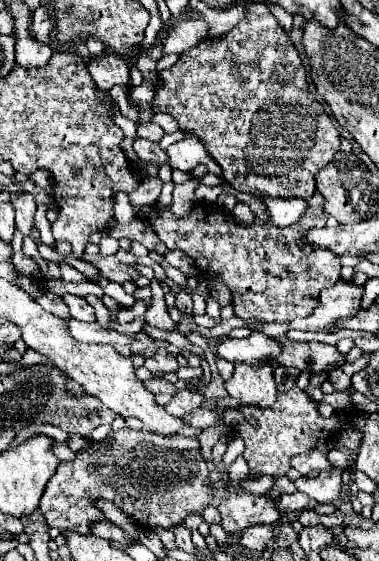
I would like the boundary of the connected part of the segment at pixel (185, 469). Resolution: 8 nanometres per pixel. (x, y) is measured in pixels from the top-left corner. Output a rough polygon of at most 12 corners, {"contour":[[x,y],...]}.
{"contour":[[109,432],[59,462],[39,510],[91,534],[99,498],[171,530],[209,504],[225,532],[281,522],[275,498],[219,492],[197,440]]}

